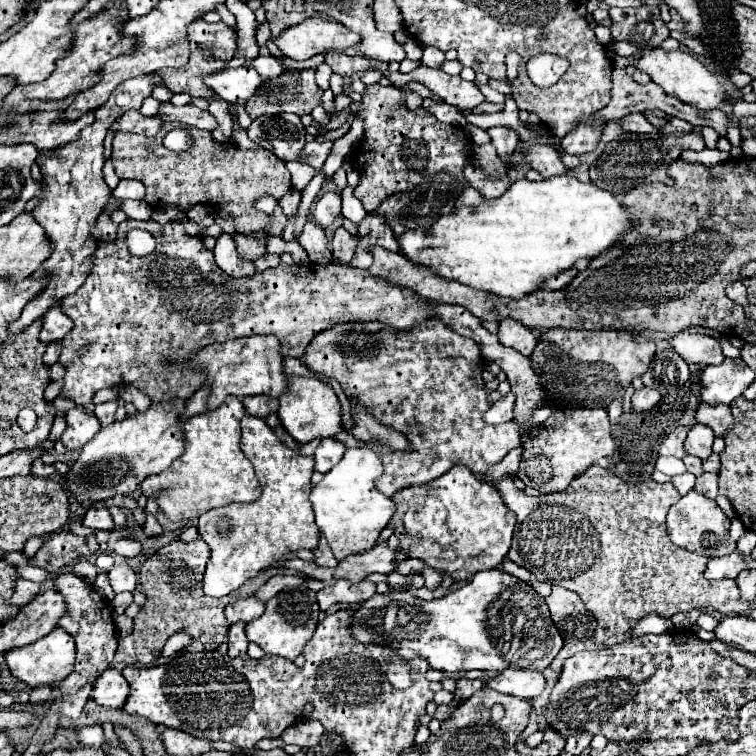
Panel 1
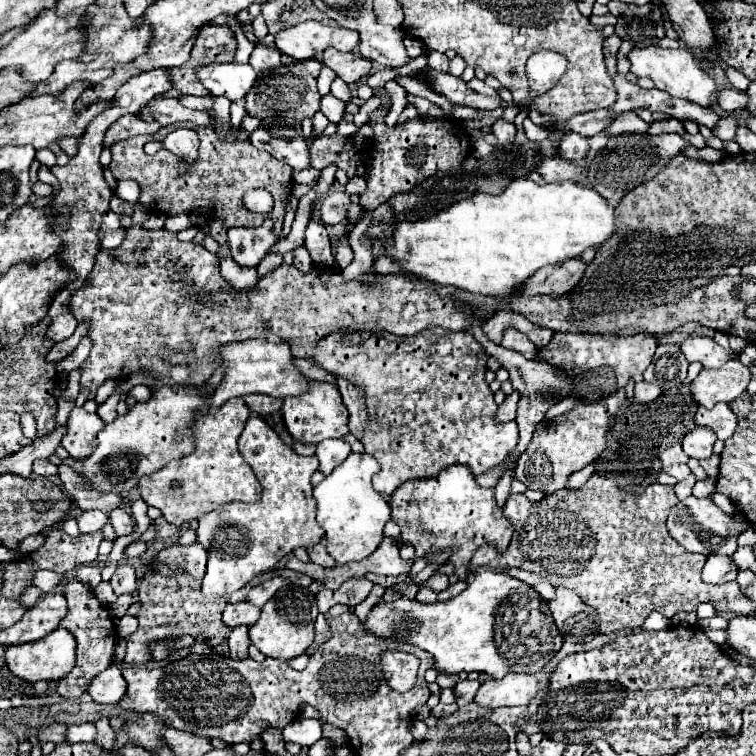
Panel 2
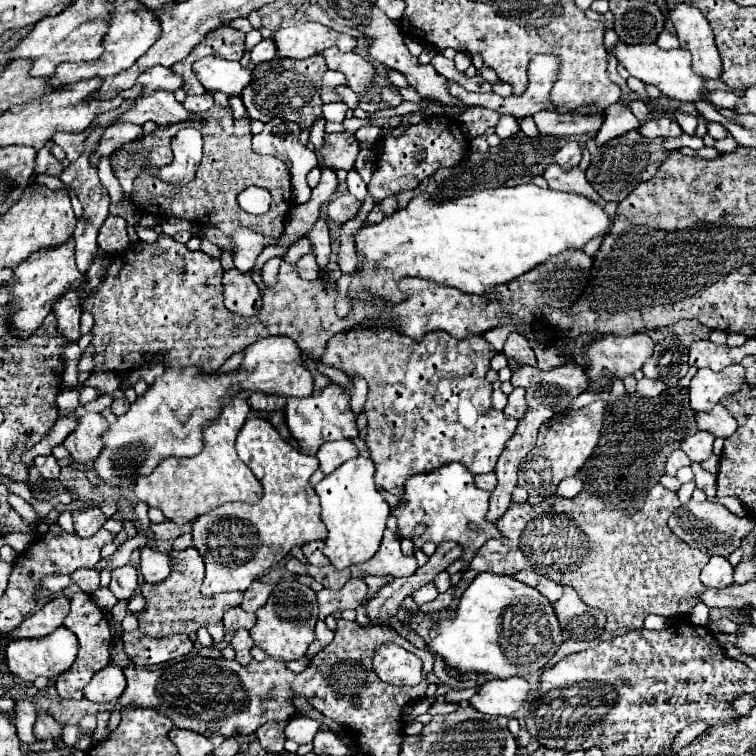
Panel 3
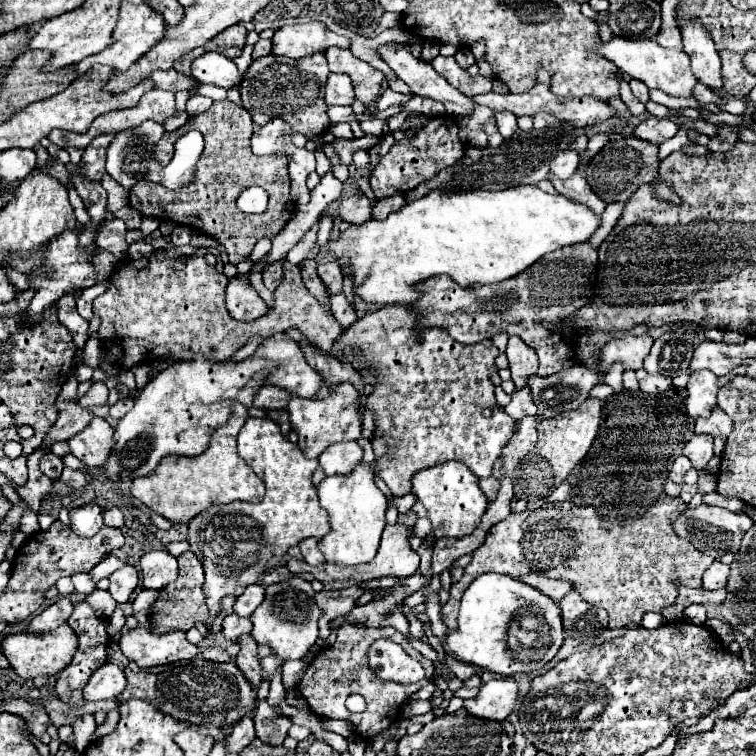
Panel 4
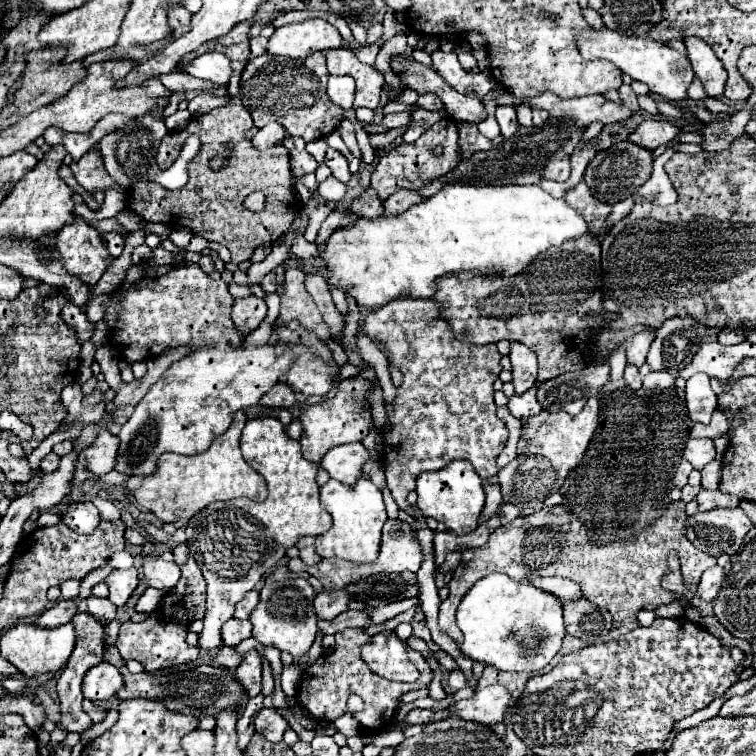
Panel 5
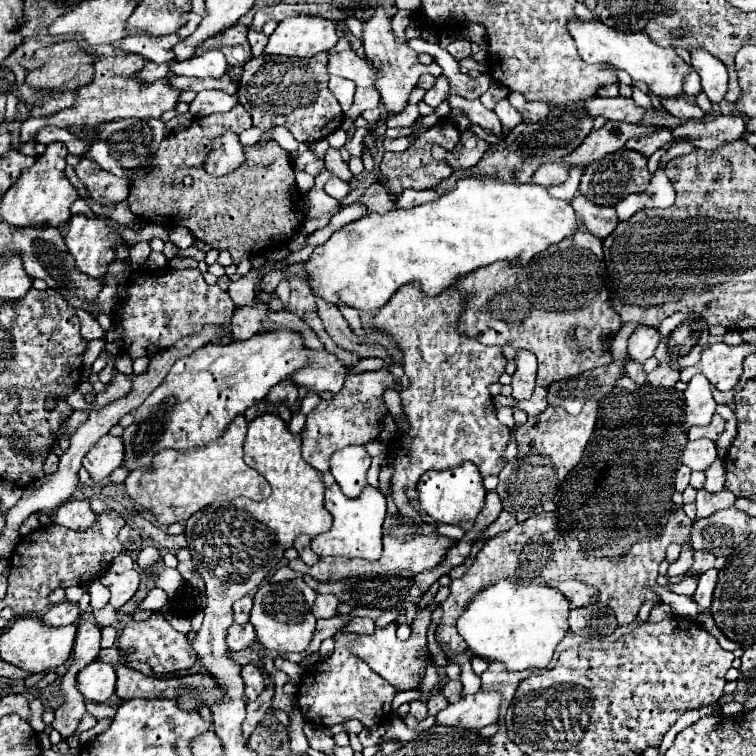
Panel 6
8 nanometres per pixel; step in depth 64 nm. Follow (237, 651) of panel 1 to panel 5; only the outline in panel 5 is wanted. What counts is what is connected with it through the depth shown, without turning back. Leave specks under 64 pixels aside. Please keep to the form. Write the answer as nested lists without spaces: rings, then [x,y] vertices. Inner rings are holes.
[[[250,650],[248,654],[244,654],[242,664],[234,670],[234,676],[238,678],[238,682],[242,684],[242,688],[246,690],[246,694],[250,698],[258,696],[262,690],[262,662],[260,662],[260,654],[256,650]]]

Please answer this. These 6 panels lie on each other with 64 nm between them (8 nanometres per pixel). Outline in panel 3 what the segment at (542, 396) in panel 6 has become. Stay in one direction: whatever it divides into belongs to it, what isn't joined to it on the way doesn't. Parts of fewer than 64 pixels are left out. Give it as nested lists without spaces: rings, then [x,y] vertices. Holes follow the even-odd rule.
[[[514,388],[514,392],[508,396],[508,404],[504,408],[504,414],[510,416],[510,418],[520,420],[526,410],[528,410],[528,406],[526,406],[526,390],[524,388]]]

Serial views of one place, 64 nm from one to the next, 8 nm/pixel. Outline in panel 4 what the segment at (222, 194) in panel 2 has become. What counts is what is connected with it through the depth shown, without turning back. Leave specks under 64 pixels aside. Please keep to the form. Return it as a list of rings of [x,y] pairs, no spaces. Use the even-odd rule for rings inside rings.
[[[224,100],[224,102],[214,102],[210,110],[192,116],[190,122],[186,122],[180,130],[166,132],[166,136],[162,136],[158,148],[154,150],[154,158],[160,166],[170,164],[176,140],[188,130],[198,130],[204,134],[204,154],[198,160],[194,180],[180,190],[168,190],[160,184],[140,180],[129,191],[129,205],[138,210],[142,216],[170,220],[182,226],[192,226],[202,230],[206,236],[218,240],[226,248],[230,264],[236,266],[250,256],[254,244],[260,238],[274,238],[286,226],[286,222],[294,212],[290,200],[288,160],[284,154],[256,156],[250,150],[252,118],[248,110],[230,100]],[[250,186],[260,186],[270,194],[268,208],[262,216],[246,214],[236,206],[236,198],[240,196],[240,192]]]

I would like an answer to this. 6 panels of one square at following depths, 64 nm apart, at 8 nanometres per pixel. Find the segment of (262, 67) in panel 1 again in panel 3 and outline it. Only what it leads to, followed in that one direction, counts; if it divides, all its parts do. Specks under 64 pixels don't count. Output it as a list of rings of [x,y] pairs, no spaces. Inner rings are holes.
[[[262,40],[260,44],[254,46],[252,50],[252,64],[258,64],[258,62],[264,62],[264,60],[272,60],[276,58],[278,52],[274,48],[274,42],[272,40]]]

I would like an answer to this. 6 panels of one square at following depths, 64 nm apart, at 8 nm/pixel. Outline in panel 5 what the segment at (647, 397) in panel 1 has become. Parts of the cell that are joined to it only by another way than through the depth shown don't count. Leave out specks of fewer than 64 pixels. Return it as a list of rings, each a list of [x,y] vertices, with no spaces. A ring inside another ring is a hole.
[[[666,370],[660,372],[650,372],[648,376],[644,376],[644,388],[648,390],[656,390],[656,388],[670,388],[676,382],[676,378],[672,374],[668,374]]]

